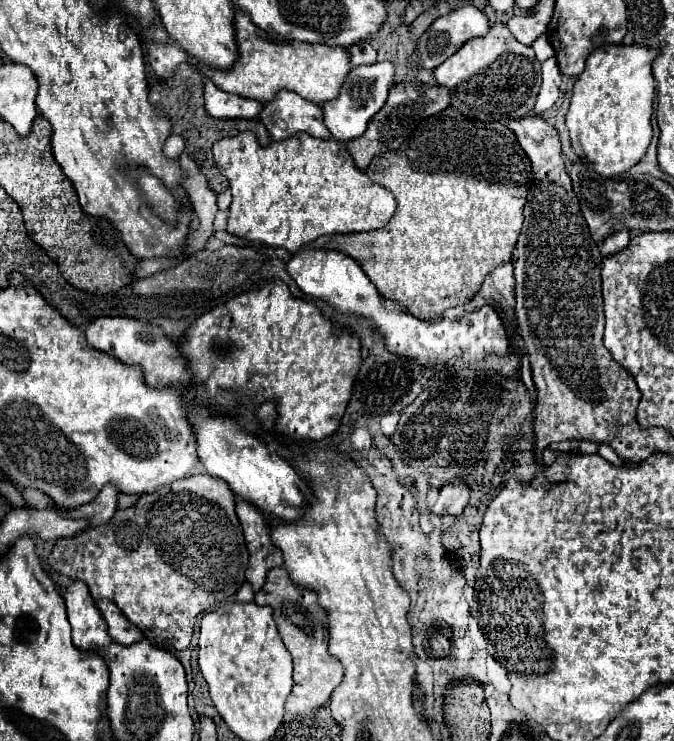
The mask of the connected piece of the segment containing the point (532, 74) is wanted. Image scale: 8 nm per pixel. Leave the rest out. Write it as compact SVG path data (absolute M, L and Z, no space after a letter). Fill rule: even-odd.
M504 23L492 26L486 36L472 38L466 42L454 56L448 58L448 62L440 64L434 70L434 76L438 84L448 86L448 90L454 94L454 108L484 122L510 122L527 116L532 112L532 108L536 114L542 114L544 110L552 108L560 96L560 70L556 58L546 60L542 64L540 74L540 62L536 60L534 50L516 42L516 38Z

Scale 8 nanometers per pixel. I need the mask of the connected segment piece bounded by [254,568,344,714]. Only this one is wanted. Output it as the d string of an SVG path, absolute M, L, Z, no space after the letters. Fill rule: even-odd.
M272 568L260 592L256 592L254 602L258 606L270 606L274 610L274 620L278 624L280 636L294 658L294 688L286 698L286 710L292 714L310 712L330 700L334 688L342 682L344 668L338 658L328 654L328 616L318 606L316 592L300 590L290 580L284 568Z

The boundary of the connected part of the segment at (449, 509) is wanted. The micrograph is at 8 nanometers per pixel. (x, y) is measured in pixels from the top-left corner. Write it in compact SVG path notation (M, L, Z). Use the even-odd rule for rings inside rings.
M456 476L440 488L440 496L438 502L432 506L432 512L442 516L460 516L468 504L468 498L470 498L470 486L466 484L466 478Z

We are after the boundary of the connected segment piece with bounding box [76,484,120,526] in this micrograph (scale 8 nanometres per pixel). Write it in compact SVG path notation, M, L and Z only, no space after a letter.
M112 484L104 486L104 490L100 490L100 494L92 502L76 508L76 516L90 518L92 526L100 526L102 522L108 522L108 518L112 518L112 514L118 508L118 494L120 490L116 490L116 486Z

